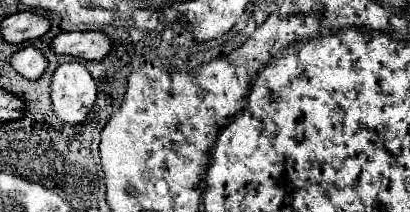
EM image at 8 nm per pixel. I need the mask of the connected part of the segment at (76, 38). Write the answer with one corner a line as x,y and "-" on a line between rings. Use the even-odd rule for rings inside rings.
77,31
61,33
51,41
51,49
57,55
71,55
89,61
101,61
111,53
111,37
101,31

